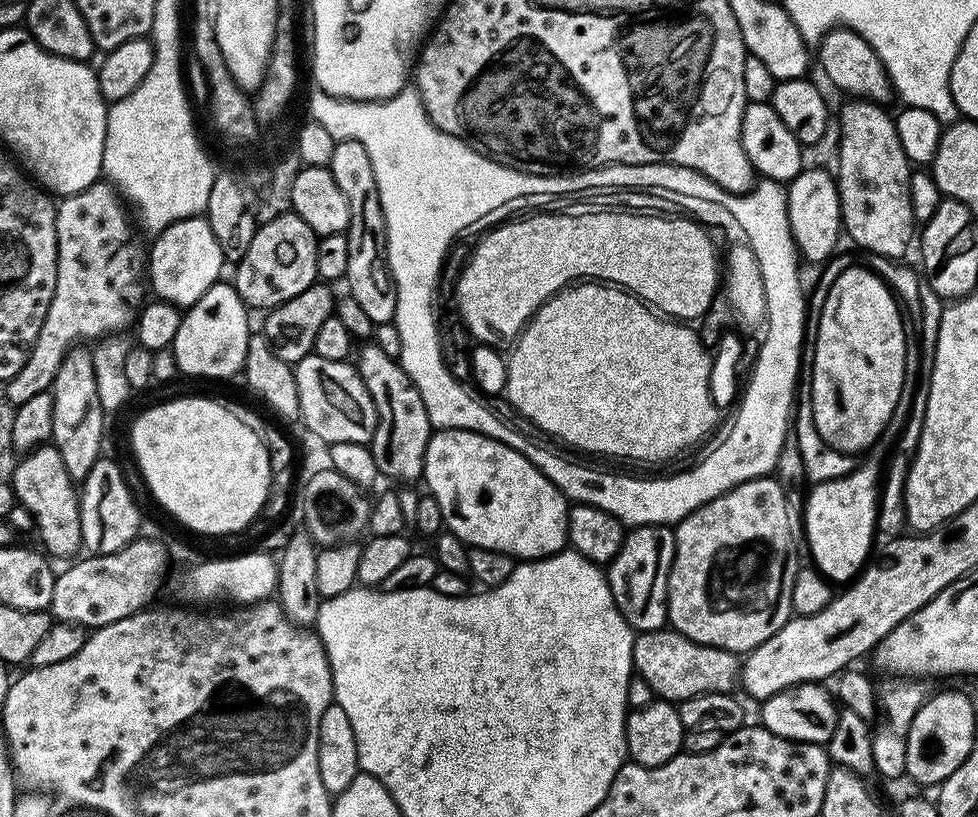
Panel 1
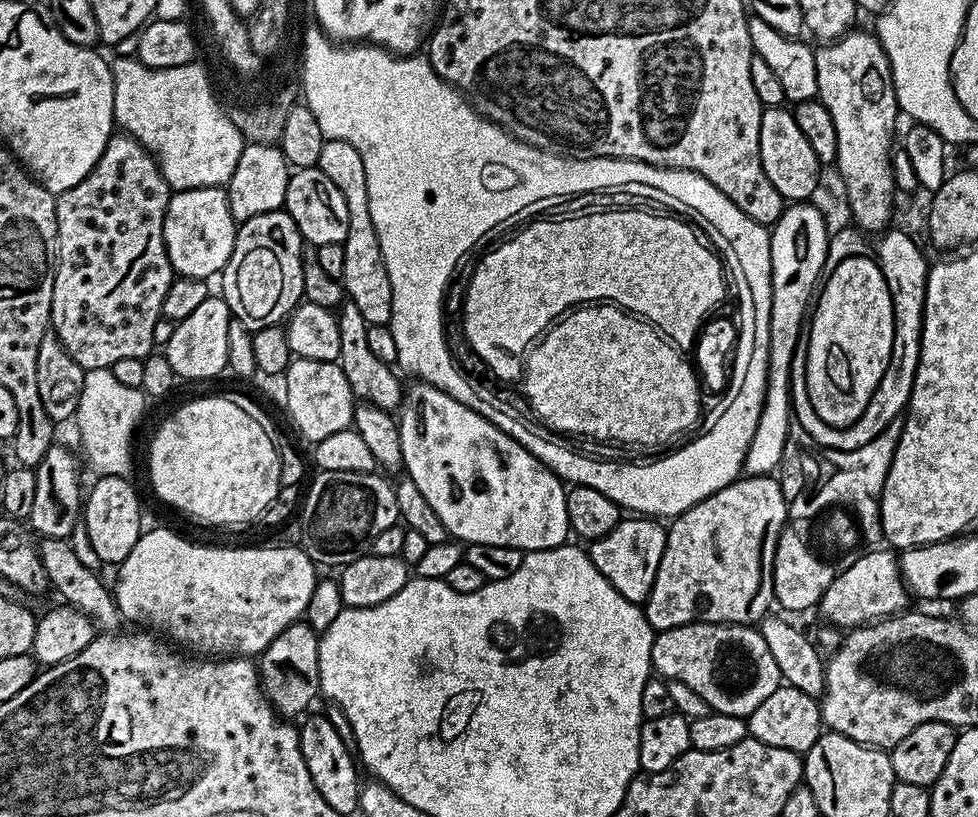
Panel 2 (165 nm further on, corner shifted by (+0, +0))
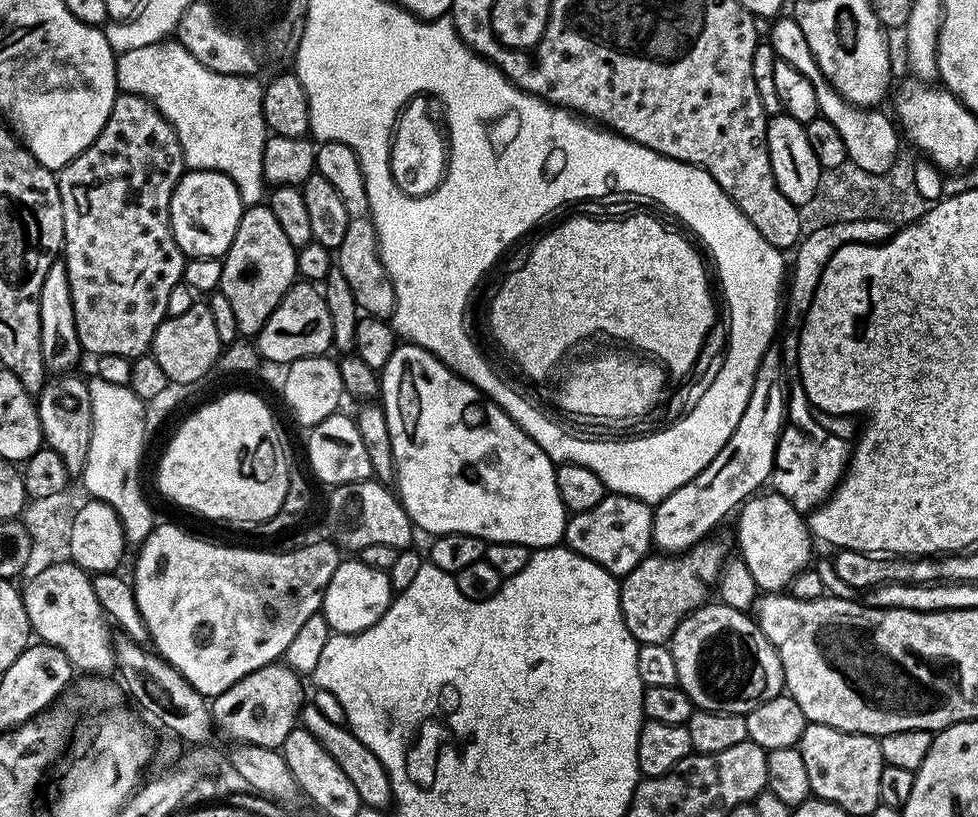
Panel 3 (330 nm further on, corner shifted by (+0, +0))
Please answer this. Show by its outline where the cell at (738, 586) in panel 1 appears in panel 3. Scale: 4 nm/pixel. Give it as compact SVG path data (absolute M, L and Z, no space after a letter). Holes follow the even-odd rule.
M717 538L701 540L679 554L649 554L620 580L620 605L626 630L641 644L668 644L676 627L709 599L708 587L719 581L730 553Z

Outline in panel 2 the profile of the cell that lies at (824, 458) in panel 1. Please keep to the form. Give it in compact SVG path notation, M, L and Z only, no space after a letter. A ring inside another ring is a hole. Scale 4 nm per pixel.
M845 226L837 229L830 237L827 248L826 262L820 272L820 280L828 280L830 274L850 256L866 256L876 261L880 273L884 276L886 286L890 290L892 299L892 317L894 318L894 338L892 349L886 370L862 414L853 424L845 428L830 426L818 418L813 403L810 402L807 382L807 359L809 330L815 307L820 301L820 291L816 289L810 294L809 308L803 315L804 325L799 334L798 349L791 366L791 382L789 384L792 393L792 407L794 420L797 425L804 428L810 438L822 447L830 447L834 450L849 452L866 446L866 442L874 442L882 430L890 426L890 422L901 419L902 413L907 409L908 399L914 386L914 374L918 370L918 358L920 357L920 339L922 338L922 322L924 321L924 295L926 294L926 282L928 281L929 261L926 262L921 250L918 248L917 239L895 228L887 229L873 246L871 239L865 238L860 230L854 226Z

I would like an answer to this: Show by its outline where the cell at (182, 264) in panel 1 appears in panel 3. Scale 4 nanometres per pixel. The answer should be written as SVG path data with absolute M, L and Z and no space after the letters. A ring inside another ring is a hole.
M210 170L185 171L170 198L172 233L185 257L223 258L228 253L230 242L234 242L234 234L245 207L240 200L238 186L234 186L226 174Z

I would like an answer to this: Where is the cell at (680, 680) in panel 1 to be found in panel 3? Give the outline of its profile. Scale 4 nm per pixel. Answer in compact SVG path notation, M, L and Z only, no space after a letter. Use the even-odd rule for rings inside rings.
M706 602L700 608L695 608L674 630L670 647L674 654L674 667L678 670L678 687L691 698L699 711L729 712L743 716L785 691L782 662L774 646L766 634L762 634L755 619L748 612L734 610L734 606Z

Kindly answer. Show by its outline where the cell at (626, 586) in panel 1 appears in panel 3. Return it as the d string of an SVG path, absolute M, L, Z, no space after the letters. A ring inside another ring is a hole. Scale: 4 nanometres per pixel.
M609 494L602 502L598 502L598 506L594 506L594 510L577 512L567 517L563 543L578 555L590 558L590 562L602 566L611 576L623 578L653 551L652 514L653 509L643 500L635 500L632 496Z

